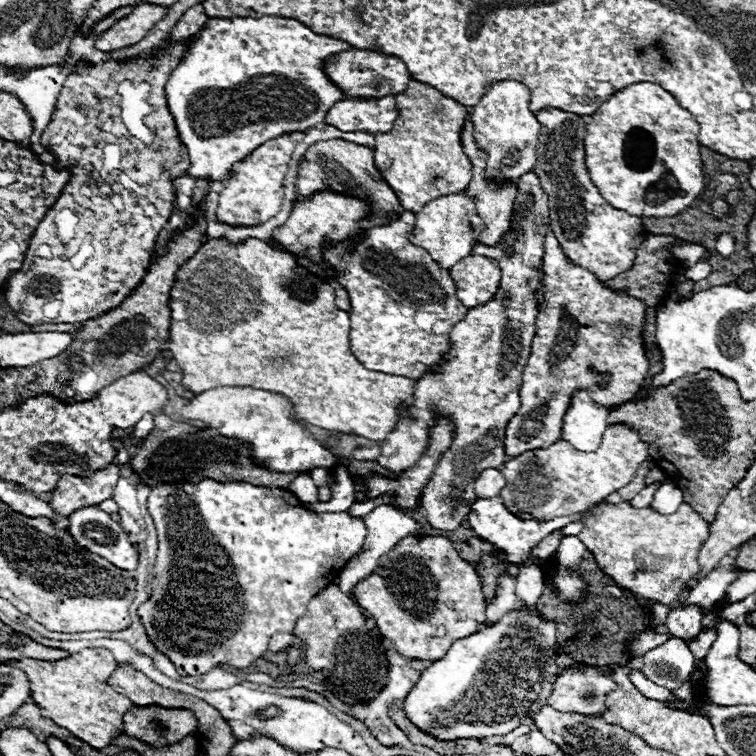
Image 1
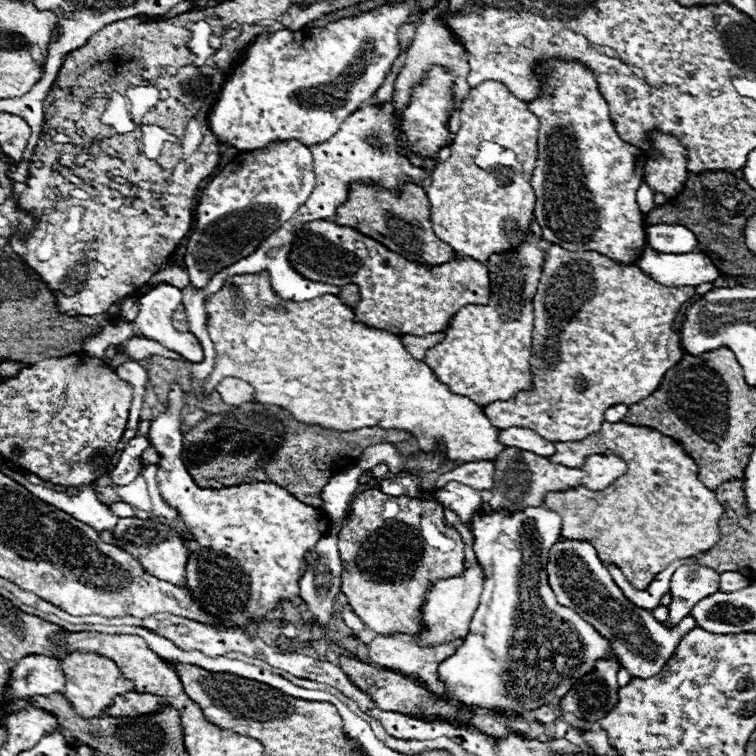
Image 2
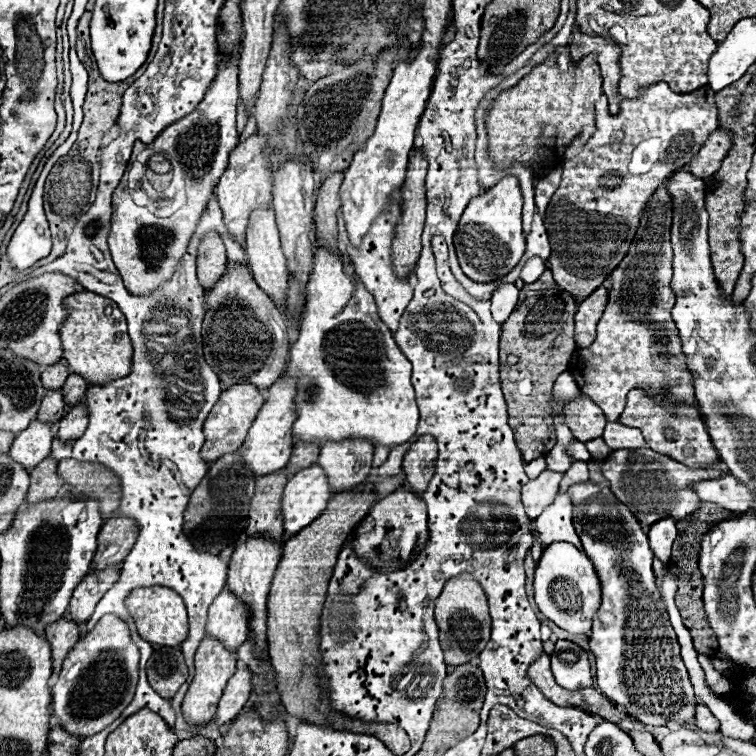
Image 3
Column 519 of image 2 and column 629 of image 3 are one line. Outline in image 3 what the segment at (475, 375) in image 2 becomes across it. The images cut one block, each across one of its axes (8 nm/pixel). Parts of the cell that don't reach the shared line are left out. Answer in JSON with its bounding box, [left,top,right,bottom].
[568,182,700,422]

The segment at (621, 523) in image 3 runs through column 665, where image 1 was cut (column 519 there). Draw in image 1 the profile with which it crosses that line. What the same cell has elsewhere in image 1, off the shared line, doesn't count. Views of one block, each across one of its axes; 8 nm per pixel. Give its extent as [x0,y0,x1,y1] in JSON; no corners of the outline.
[404,606,562,740]

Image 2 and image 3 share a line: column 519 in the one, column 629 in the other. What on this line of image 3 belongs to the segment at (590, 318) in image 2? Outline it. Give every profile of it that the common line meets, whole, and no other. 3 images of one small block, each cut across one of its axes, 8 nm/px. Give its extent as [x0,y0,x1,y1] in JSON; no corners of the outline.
[618,390,726,468]

